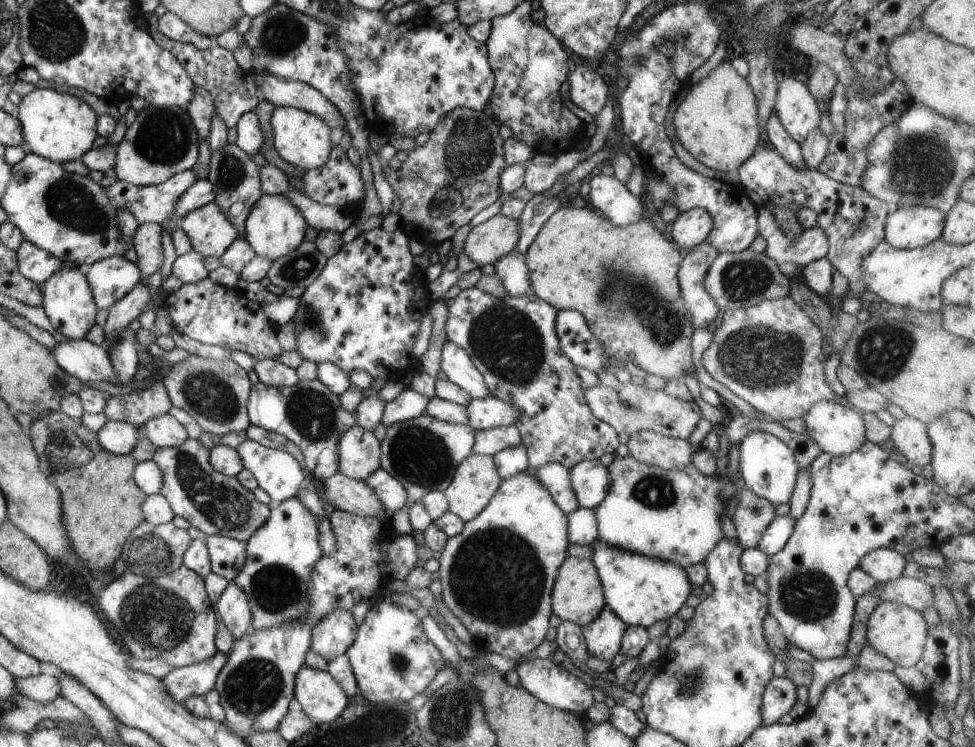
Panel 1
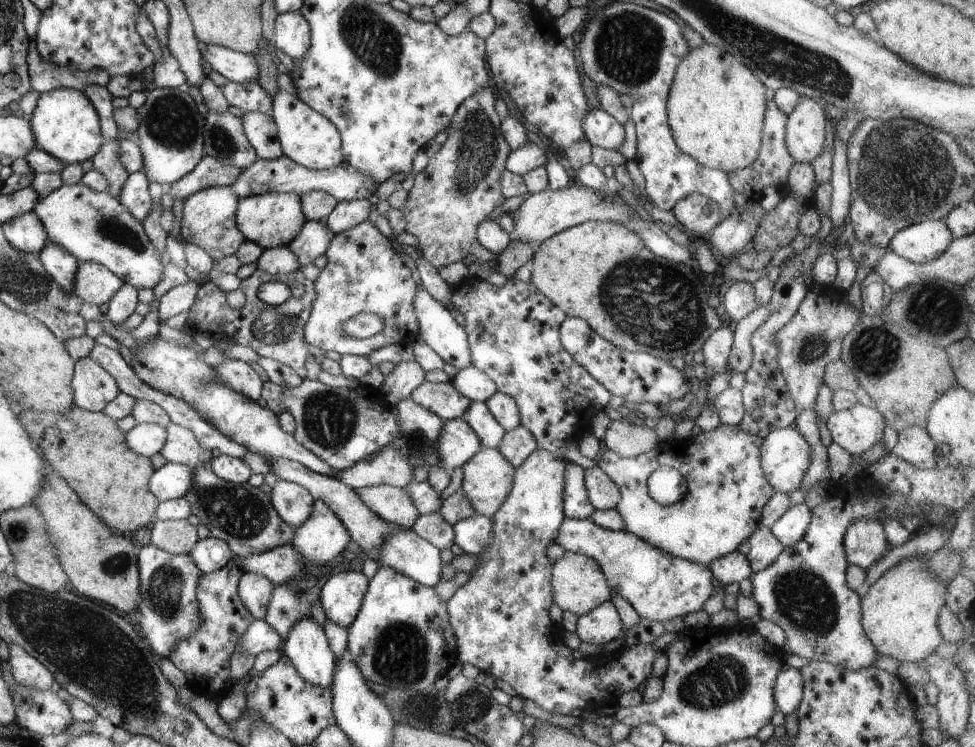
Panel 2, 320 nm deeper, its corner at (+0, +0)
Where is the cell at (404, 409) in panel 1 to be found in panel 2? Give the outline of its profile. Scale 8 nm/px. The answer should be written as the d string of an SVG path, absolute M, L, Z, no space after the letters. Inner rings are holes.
M425 381L411 393L411 398L422 408L430 410L444 421L460 419L472 401L453 388L450 381L434 384Z

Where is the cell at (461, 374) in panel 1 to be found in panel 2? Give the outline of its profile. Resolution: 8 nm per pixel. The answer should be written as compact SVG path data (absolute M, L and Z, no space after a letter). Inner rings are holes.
M420 288L415 294L414 311L418 320L419 339L426 342L444 360L444 363L450 364L458 370L471 365L470 344L468 344L465 328L454 320L442 302L438 302L424 288Z

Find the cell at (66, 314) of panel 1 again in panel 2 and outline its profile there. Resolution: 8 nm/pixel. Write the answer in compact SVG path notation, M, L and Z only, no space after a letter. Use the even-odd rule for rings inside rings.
M48 240L46 248L39 253L41 264L45 266L50 278L68 294L74 292L74 284L77 282L77 272L80 270L80 262L72 256L68 250L64 250L60 244Z

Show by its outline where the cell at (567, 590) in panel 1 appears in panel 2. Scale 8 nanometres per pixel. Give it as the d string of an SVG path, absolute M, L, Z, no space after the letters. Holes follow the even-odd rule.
M567 552L552 563L552 597L556 606L559 606L564 613L572 612L575 616L582 616L588 612L592 612L598 606L610 600L612 592L606 576L602 572L602 568L598 566L598 562L594 562L592 558L582 555L581 553Z

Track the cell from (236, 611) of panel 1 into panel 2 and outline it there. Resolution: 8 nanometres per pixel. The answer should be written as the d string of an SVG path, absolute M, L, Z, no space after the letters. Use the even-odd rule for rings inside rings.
M252 572L243 574L238 584L238 596L240 596L240 602L244 608L252 614L252 618L255 620L264 621L274 586L268 578L264 578L260 574Z

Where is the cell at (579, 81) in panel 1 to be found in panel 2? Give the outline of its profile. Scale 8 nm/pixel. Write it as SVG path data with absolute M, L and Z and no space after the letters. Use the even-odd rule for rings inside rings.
M599 109L589 110L582 122L582 130L592 146L618 151L626 138L625 126L618 123L608 112Z

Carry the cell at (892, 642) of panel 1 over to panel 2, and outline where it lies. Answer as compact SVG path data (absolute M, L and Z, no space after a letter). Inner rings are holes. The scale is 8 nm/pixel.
M925 554L925 557L922 555L916 556L908 556L908 558L904 558L900 564L896 564L894 568L890 568L885 574L882 574L882 577L879 580L872 584L871 588L865 593L865 596L861 598L861 610L862 610L862 627L866 637L872 642L874 648L876 648L876 652L879 654L884 654L898 660L898 662L908 662L908 663L915 663L919 661L924 661L929 655L932 655L936 652L938 646L943 643L942 636L939 632L938 628L938 616L940 616L940 610L944 608L946 605L946 596L947 590L946 586L934 576L934 572L928 572L926 570L926 560L928 559L928 555Z

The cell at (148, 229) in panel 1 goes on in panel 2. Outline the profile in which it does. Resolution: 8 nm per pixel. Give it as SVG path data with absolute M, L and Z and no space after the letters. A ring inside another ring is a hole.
M144 172L129 174L120 192L122 194L118 194L118 201L133 214L133 217L137 218L138 222L144 222L150 216L154 206L149 194L149 180Z

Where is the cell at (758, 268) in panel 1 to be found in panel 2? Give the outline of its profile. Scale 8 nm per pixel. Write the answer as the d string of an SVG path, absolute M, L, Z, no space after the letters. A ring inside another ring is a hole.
M736 280L724 297L725 320L739 322L757 308L752 282Z

